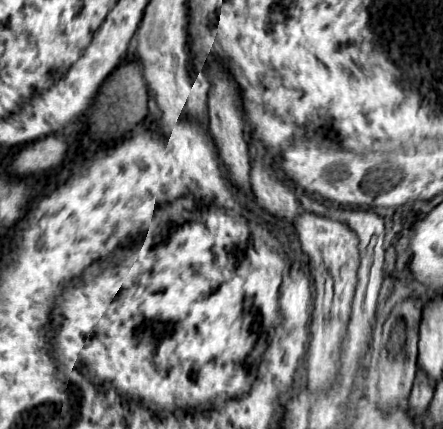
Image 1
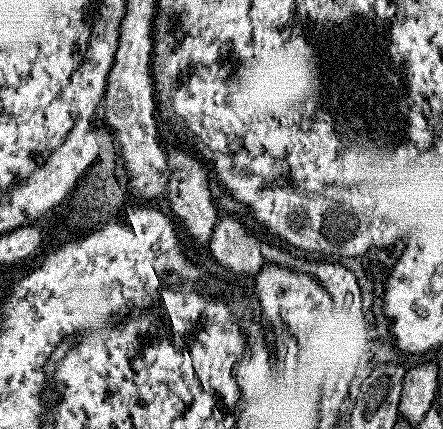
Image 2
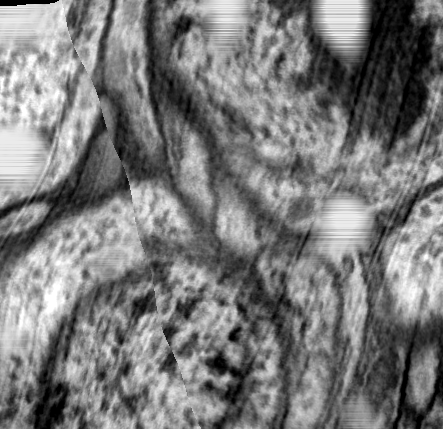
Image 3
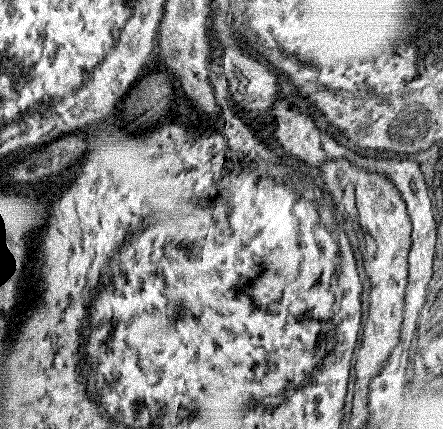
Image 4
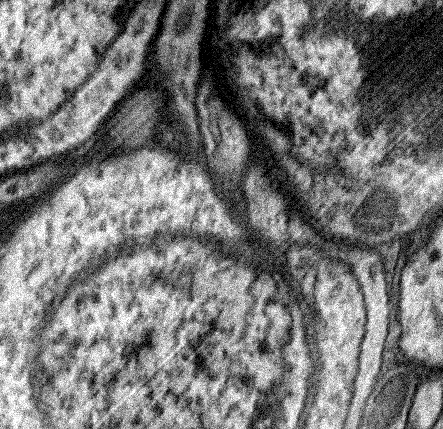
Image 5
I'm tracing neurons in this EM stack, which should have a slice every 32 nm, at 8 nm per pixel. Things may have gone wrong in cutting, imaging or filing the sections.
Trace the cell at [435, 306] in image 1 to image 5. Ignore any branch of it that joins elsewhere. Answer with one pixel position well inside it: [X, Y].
[427, 407]

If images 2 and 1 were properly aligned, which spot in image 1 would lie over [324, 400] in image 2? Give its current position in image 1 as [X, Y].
[352, 343]

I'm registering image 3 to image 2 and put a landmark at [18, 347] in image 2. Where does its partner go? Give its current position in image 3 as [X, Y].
[22, 351]

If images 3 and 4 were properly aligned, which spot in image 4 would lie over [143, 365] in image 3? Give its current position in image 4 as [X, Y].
[207, 287]

